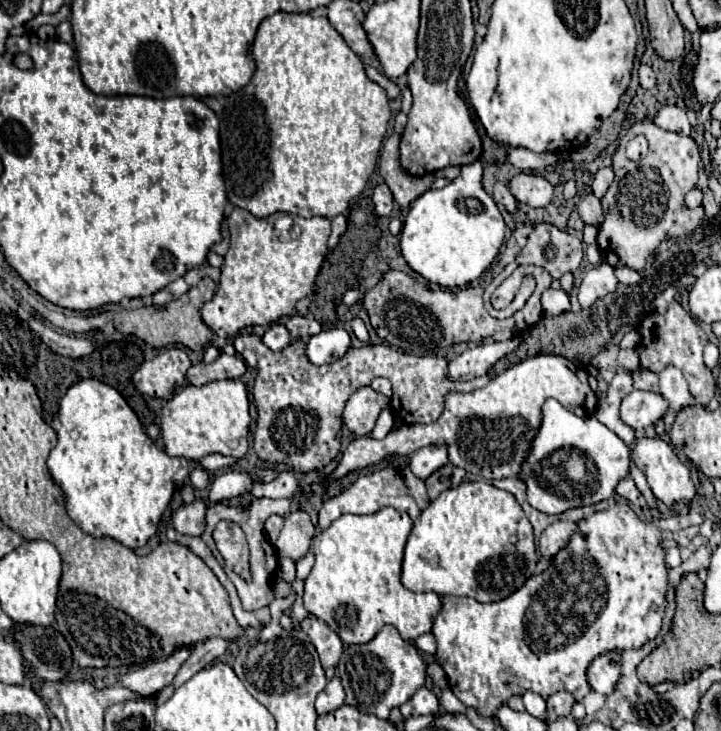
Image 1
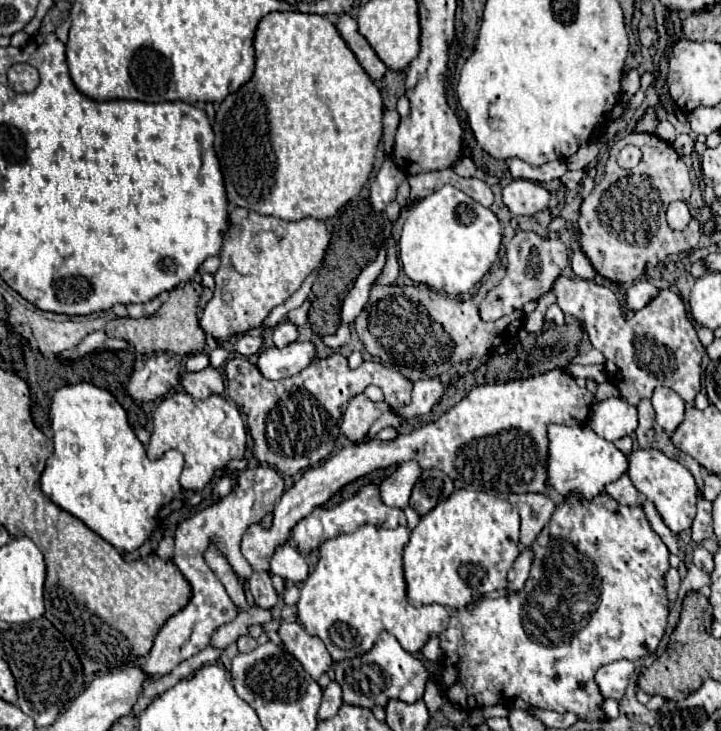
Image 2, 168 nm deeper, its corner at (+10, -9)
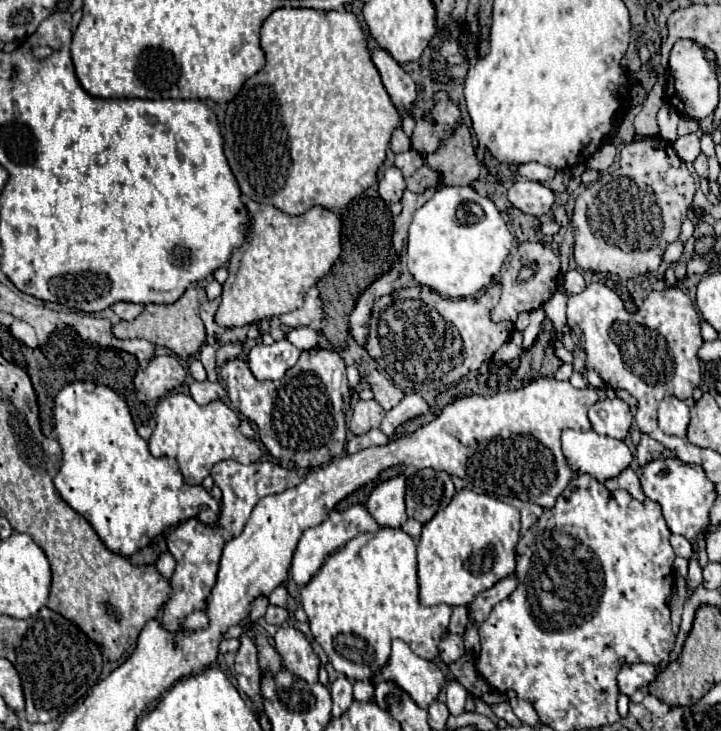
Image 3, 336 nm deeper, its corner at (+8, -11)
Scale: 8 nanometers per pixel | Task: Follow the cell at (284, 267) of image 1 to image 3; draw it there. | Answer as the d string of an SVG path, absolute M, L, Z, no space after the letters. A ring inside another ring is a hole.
M256 206L250 212L248 238L228 262L228 280L222 284L216 324L242 328L300 308L306 290L332 268L340 250L340 220L334 212L314 206L302 216L286 216L274 206Z

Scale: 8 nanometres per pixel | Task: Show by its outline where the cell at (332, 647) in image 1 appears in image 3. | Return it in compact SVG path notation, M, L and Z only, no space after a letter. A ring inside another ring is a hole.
M280 626L274 634L276 650L284 660L284 666L290 668L298 678L306 680L308 684L318 682L320 658L312 650L310 640L294 626Z

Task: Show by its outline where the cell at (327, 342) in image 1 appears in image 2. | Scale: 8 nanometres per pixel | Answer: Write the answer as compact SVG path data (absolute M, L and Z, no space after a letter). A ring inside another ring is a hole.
M290 342L284 348L262 348L256 366L268 380L280 380L298 374L316 358L312 342Z

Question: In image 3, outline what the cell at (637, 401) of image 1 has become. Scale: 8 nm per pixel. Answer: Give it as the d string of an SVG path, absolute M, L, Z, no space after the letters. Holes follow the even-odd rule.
M606 398L590 406L588 418L594 432L622 440L626 438L634 416L630 414L628 404L622 402L620 398L612 398L612 400Z

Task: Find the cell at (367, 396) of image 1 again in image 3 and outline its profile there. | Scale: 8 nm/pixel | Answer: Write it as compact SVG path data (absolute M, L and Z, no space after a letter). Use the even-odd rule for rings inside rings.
M356 400L352 404L352 420L350 432L352 434L366 434L372 428L378 428L384 418L384 408L376 400Z

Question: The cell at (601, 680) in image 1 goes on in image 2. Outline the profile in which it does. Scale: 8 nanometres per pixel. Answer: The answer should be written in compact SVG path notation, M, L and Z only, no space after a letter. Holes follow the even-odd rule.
M618 660L612 664L602 666L596 672L596 684L600 686L600 692L604 698L616 698L620 700L626 692L628 680L634 674L634 664L628 660Z

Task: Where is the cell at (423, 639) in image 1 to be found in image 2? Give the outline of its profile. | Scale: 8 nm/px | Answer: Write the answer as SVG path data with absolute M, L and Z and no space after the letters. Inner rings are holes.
M430 638L430 640L428 640L428 644L424 646L422 654L424 654L424 656L426 656L428 660L432 660L432 662L440 660L440 658L442 658L442 650L440 650L440 640L438 640L438 638Z

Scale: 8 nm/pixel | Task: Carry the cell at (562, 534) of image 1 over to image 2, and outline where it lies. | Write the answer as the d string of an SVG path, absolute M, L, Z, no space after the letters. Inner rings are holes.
M532 548L520 552L512 570L508 570L508 586L506 586L508 592L518 592L524 586L528 572L530 572L530 566L532 566Z

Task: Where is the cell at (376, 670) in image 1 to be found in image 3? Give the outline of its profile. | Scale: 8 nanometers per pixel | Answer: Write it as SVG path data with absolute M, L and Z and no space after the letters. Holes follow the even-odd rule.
M394 640L388 662L372 676L374 686L380 682L394 682L408 692L420 708L428 708L440 694L444 674L434 662L416 656L406 642Z

